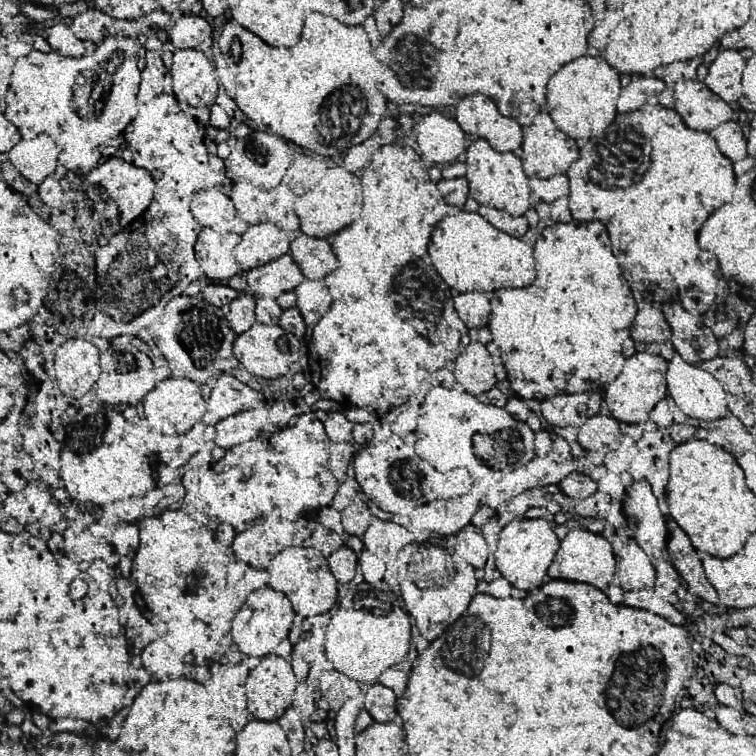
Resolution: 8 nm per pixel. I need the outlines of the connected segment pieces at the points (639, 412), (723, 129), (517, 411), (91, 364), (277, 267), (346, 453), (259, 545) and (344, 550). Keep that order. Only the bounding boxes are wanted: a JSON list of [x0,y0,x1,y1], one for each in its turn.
[[605,352,667,424],[711,122,747,162],[505,398,529,420],[55,338,101,398],[247,254,305,298],[329,442,353,482],[231,518,313,570],[329,546,357,584]]

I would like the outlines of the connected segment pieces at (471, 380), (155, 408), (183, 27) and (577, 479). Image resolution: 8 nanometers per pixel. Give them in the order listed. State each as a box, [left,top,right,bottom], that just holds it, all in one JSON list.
[[455,340,497,396],[143,378,205,434],[171,16,213,52],[561,472,597,500]]

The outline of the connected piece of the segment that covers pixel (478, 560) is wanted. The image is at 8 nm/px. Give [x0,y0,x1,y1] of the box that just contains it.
[455,530,487,568]

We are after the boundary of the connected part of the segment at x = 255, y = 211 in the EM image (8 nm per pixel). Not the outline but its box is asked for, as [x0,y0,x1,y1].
[231,182,299,234]

